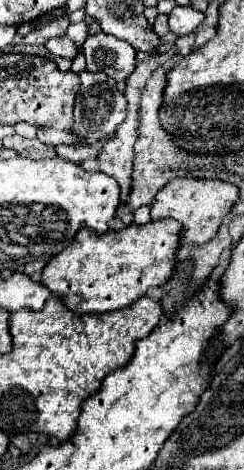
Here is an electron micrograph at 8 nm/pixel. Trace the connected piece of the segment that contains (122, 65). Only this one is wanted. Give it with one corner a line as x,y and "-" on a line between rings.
102,32
86,38
82,54
88,72
104,72
114,80
126,80
136,66
134,48
124,40
116,40

